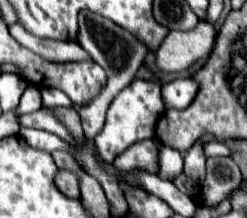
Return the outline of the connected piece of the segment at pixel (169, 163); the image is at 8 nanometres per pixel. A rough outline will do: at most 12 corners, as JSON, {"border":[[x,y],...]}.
{"border":[[158,149],[158,177],[172,181],[184,169],[180,151]]}

